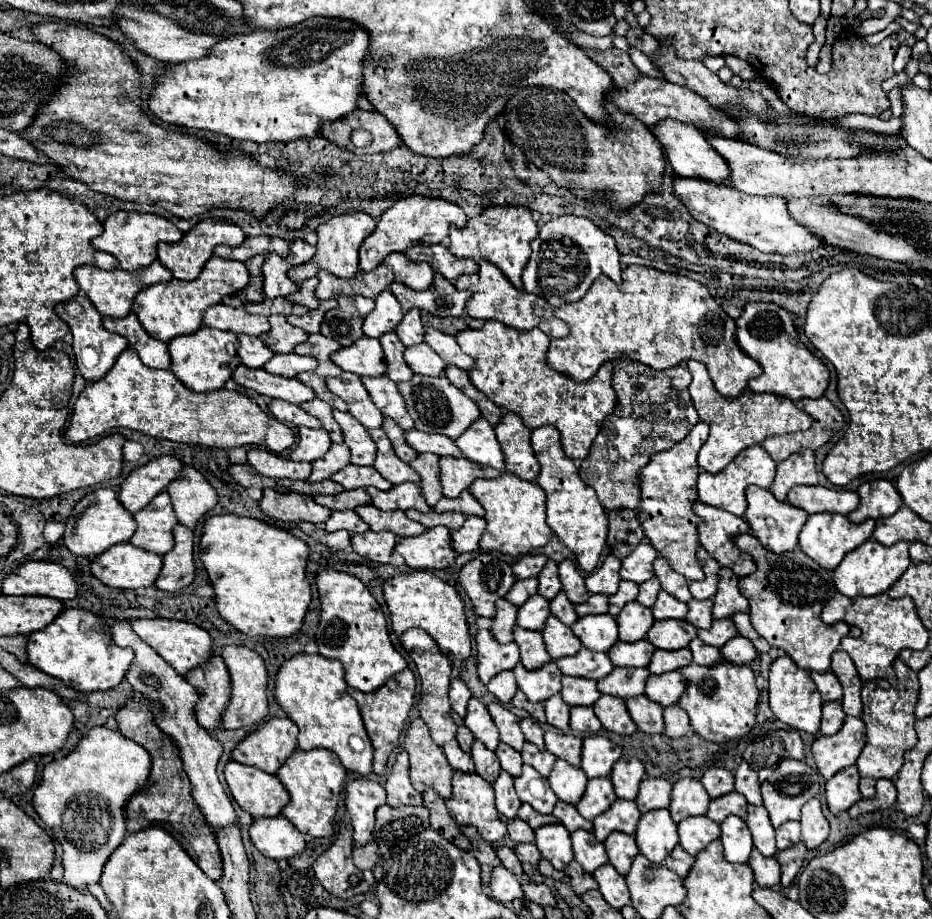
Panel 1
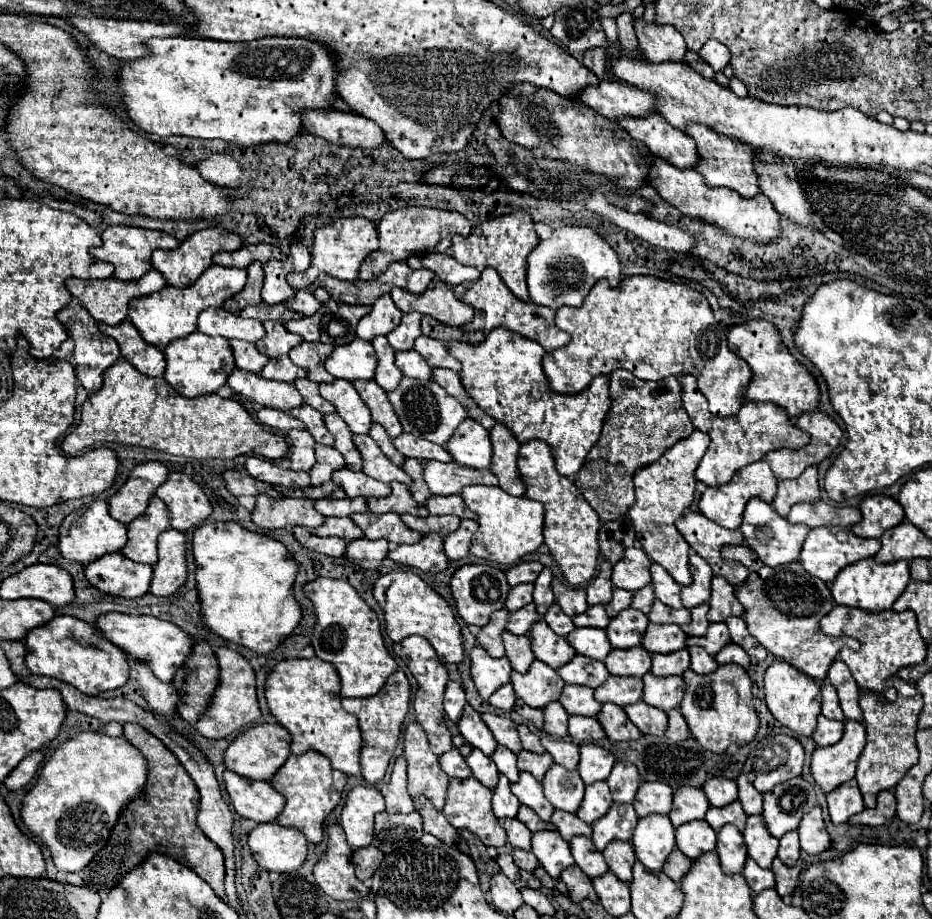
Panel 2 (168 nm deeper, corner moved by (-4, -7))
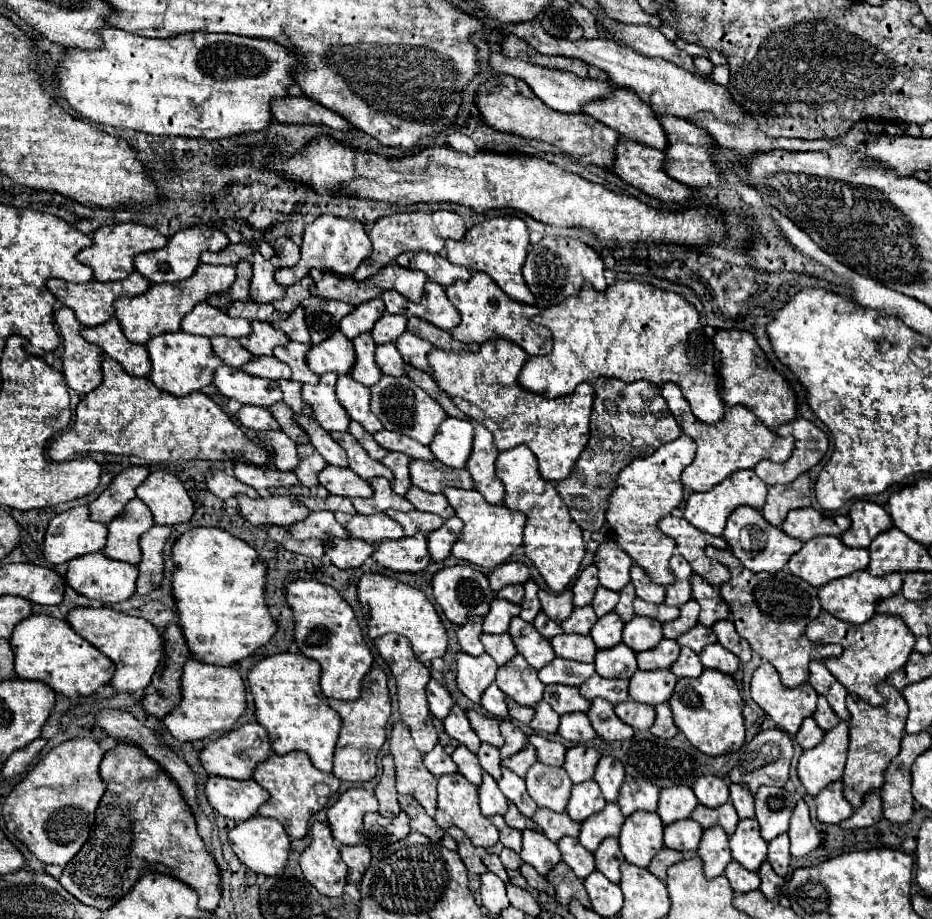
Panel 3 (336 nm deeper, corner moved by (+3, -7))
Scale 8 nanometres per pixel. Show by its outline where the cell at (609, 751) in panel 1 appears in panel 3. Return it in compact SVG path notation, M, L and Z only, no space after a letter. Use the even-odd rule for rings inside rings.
M577 745L577 747L567 749L563 769L569 773L573 783L583 783L595 775L595 767L597 767L599 759L601 759L601 753L597 749Z

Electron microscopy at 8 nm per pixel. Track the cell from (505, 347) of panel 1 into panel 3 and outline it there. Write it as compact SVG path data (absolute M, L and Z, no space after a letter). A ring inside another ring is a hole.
M489 339L477 353L433 349L427 359L431 359L433 377L439 387L451 395L467 417L483 423L493 433L499 451L527 445L537 457L541 477L549 481L561 481L571 473L571 467L589 441L589 417L595 391L589 383L583 383L571 395L557 399L523 389L517 383L517 375L529 357L519 345L507 339Z

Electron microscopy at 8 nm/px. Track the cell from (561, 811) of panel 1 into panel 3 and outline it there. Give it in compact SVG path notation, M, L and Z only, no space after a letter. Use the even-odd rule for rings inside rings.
M539 809L533 815L533 821L543 829L543 833L551 839L551 841L559 841L561 837L569 835L569 837L579 837L579 829L581 823L573 821L567 813L555 813L551 809Z

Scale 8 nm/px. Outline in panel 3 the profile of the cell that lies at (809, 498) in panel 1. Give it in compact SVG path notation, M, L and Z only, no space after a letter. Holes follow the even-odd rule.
M813 507L793 509L783 521L781 529L787 535L793 535L801 541L807 541L815 535L835 535L839 537L843 531L851 527L851 519L847 515L823 515Z

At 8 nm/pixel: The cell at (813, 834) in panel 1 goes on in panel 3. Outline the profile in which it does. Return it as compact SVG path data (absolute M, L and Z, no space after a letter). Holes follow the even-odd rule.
M803 799L797 801L797 805L795 805L787 833L791 839L791 855L793 857L803 857L821 845L821 833L811 823L809 807Z

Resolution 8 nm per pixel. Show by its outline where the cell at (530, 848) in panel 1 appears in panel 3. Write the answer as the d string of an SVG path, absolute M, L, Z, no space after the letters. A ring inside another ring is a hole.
M503 849L499 857L501 857L501 861L503 861L505 869L519 869L519 867L523 865L521 857L519 857L515 851L511 851L511 849Z

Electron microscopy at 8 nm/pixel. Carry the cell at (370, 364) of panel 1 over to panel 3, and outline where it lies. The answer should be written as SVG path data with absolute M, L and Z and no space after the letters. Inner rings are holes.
M337 331L331 339L325 339L319 347L311 347L307 351L307 365L317 375L351 375L355 367L355 347L351 339Z

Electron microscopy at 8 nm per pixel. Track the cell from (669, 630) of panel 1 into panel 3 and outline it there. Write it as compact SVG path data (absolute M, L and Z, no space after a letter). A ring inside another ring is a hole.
M633 617L629 623L625 623L623 643L637 653L657 647L661 639L663 639L663 625L655 619Z

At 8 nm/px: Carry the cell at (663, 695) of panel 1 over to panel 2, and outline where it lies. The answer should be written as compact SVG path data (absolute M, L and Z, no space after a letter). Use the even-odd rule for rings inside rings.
M646 673L644 681L644 703L658 707L662 711L676 709L684 697L684 679L682 677L656 677Z

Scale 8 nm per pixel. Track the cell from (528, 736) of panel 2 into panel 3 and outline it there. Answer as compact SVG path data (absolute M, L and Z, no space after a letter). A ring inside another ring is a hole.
M503 721L501 723L501 735L503 735L503 739L505 739L505 745L501 747L501 757L505 759L505 757L511 757L511 755L515 755L515 753L519 753L521 749L525 749L525 745L527 745L527 737L523 735L523 731L515 725L515 723L511 723L511 721Z

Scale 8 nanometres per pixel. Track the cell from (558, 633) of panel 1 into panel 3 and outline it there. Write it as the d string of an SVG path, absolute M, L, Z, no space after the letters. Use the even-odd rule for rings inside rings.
M515 617L515 619L511 619L509 633L511 633L511 639L513 639L517 651L527 659L527 663L531 667L541 669L555 659L555 651L553 651L549 639L539 635L539 631L533 627L533 623L527 623L521 617Z

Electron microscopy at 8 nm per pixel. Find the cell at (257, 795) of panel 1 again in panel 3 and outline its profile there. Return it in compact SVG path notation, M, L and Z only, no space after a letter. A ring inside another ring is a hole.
M211 775L205 785L209 805L223 817L247 821L257 815L259 807L269 801L269 793L255 781L237 781Z

